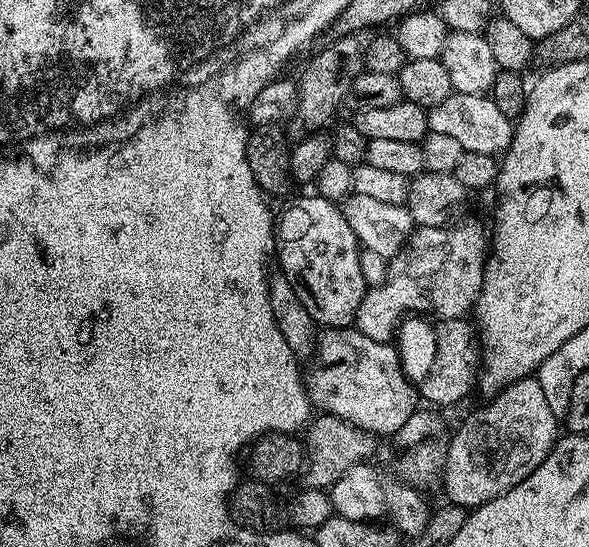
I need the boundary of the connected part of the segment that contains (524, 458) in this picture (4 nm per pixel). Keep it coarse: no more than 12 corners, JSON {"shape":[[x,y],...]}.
{"shape":[[508,384],[450,438],[448,503],[472,510],[559,439],[543,386]]}

